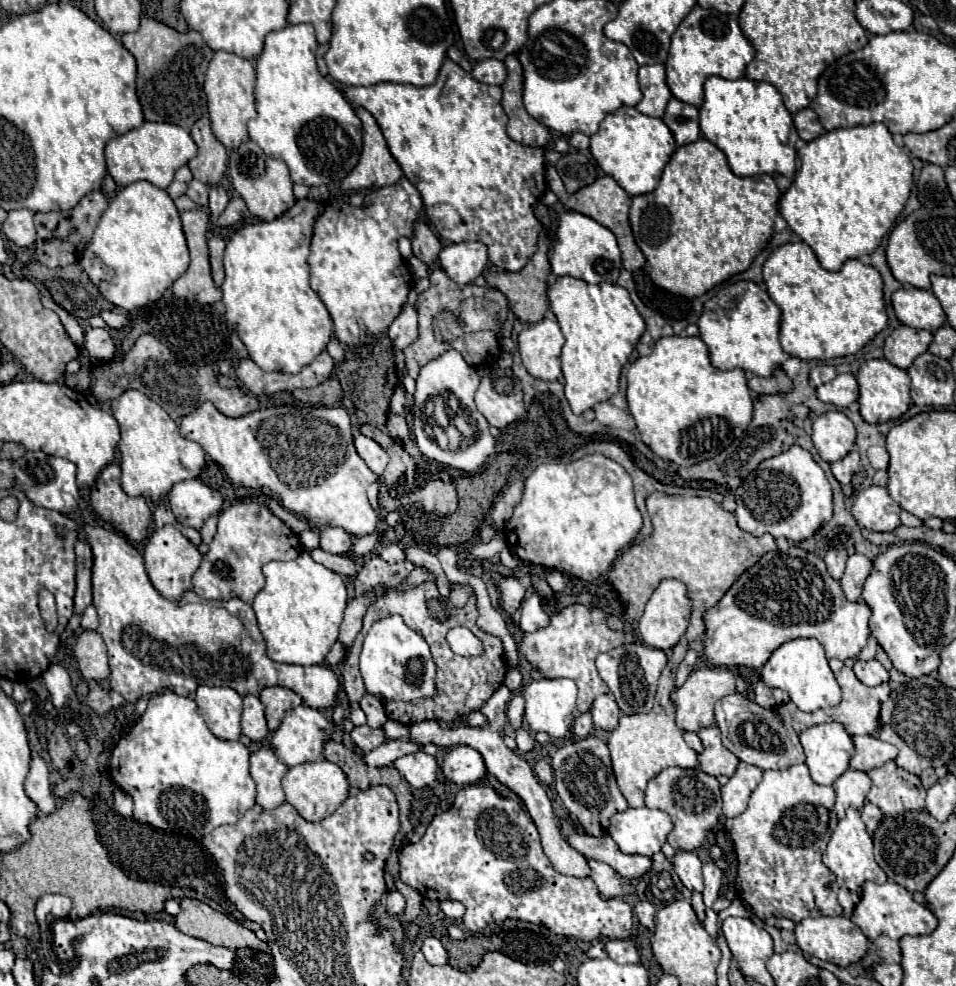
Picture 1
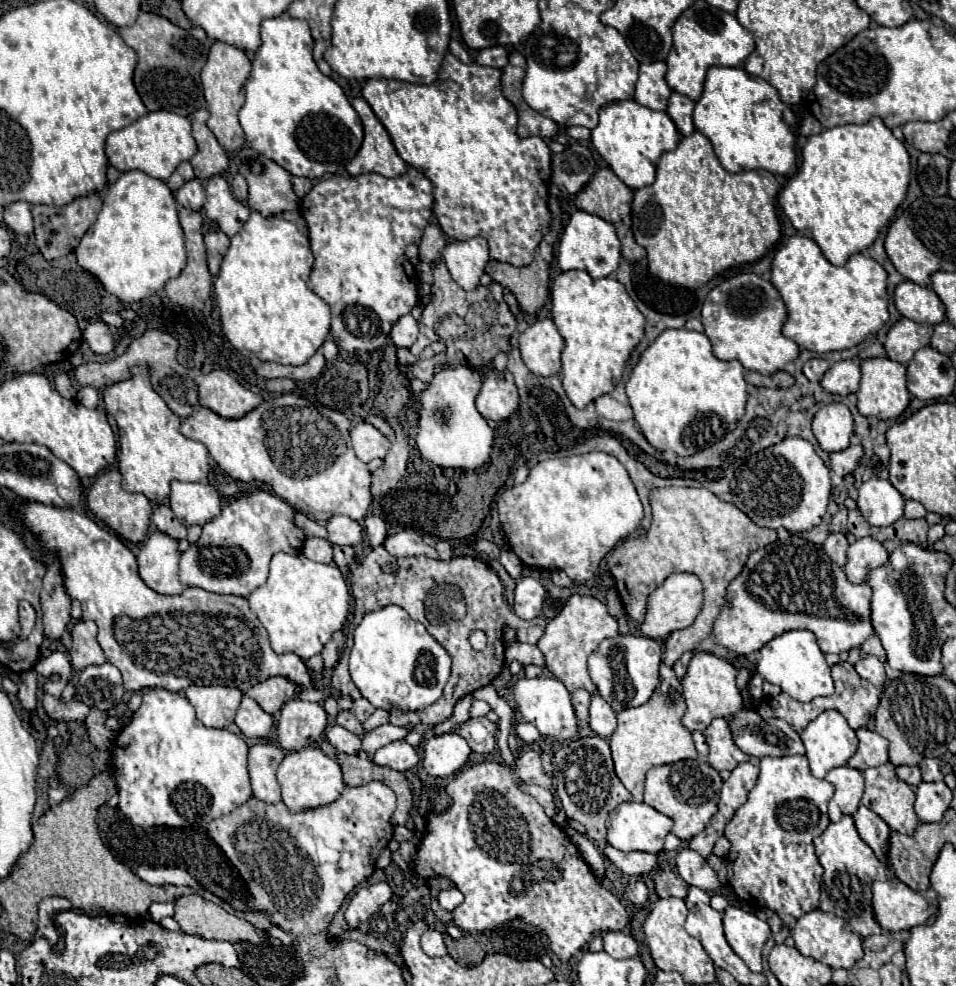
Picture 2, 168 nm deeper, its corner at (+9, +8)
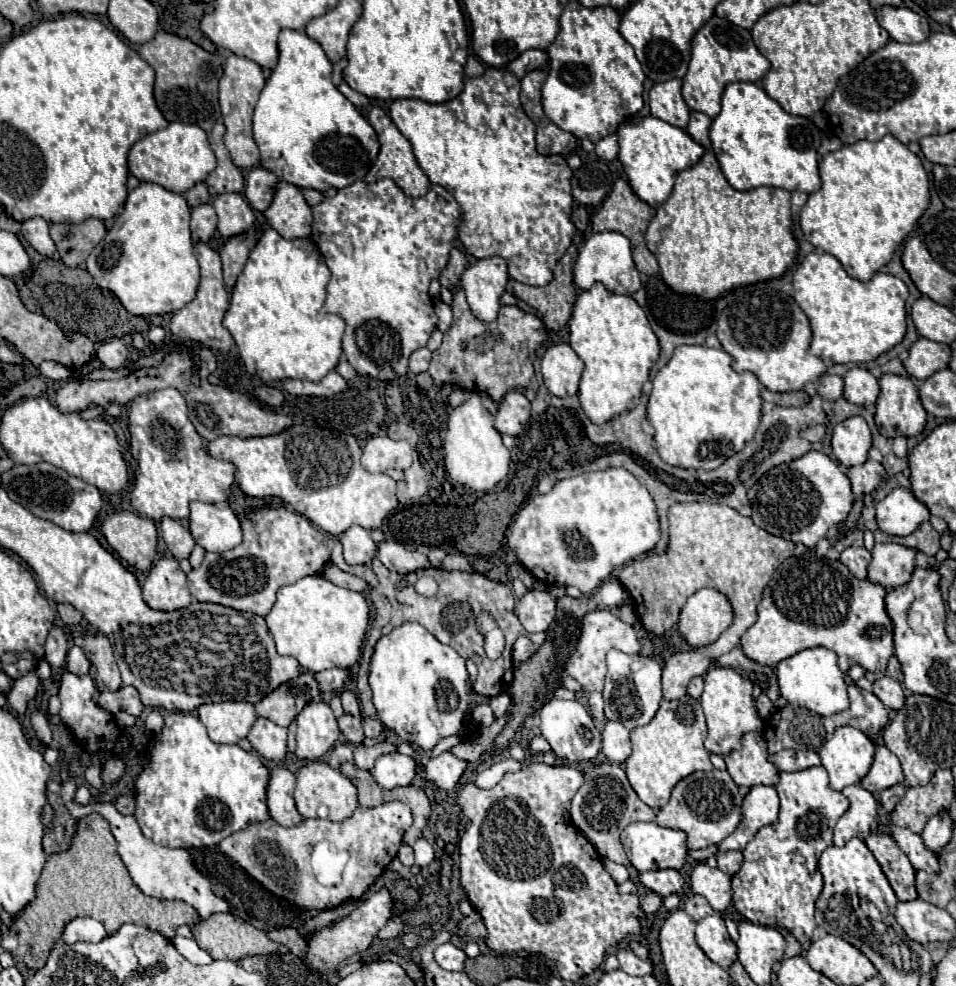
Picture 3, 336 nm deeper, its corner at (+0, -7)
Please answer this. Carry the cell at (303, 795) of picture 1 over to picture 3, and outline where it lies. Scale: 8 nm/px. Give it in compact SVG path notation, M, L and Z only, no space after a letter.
M310 762L296 772L296 790L294 790L296 808L304 818L326 818L342 822L354 814L358 808L354 784L340 772L330 768L326 762Z

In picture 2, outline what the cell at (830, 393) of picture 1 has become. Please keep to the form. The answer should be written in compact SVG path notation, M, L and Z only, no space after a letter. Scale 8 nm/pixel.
M839 361L823 375L823 379L819 383L825 391L845 397L845 395L851 395L859 389L859 379L861 379L861 373L859 373L857 363Z

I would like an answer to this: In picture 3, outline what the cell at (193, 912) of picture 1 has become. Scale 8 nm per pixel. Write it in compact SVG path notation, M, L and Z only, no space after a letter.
M214 914L208 920L202 920L192 926L194 940L202 950L206 950L214 960L228 958L228 960L240 960L246 956L258 956L258 954L274 954L278 952L278 944L272 942L262 930L254 928L252 924L244 922L242 918L234 914Z

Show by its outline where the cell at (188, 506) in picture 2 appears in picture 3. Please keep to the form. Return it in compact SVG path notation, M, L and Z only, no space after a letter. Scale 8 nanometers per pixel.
M190 504L190 532L206 552L226 552L242 542L242 528L228 504Z

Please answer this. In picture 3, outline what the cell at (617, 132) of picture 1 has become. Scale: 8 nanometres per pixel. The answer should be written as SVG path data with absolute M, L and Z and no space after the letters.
M654 116L642 118L640 124L634 122L620 124L618 142L620 142L618 158L626 170L630 186L636 192L636 196L648 202L650 206L664 204L672 194L676 174L680 170L694 166L704 154L704 148L696 140L692 140L692 136L686 130L676 128Z

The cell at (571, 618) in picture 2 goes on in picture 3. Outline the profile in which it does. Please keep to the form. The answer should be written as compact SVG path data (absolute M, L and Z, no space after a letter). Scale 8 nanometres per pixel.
M594 610L594 612L586 614L584 626L582 626L582 636L566 664L566 674L576 678L588 692L594 692L594 690L600 692L604 688L604 674L606 674L604 662L606 662L606 652L610 648L626 650L626 654L640 654L640 640L636 636L634 628L630 624L622 622L610 610Z

